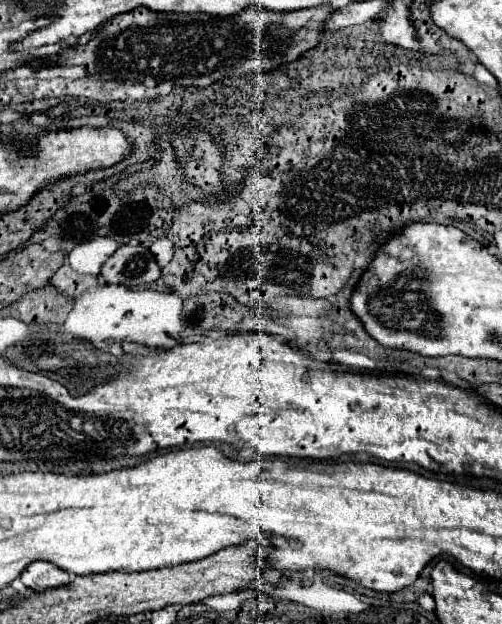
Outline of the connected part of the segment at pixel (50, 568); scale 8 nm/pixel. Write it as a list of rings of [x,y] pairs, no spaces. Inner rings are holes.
[[[34,561],[24,569],[20,581],[32,591],[40,591],[40,589],[56,589],[60,585],[68,585],[70,575],[48,561]]]

